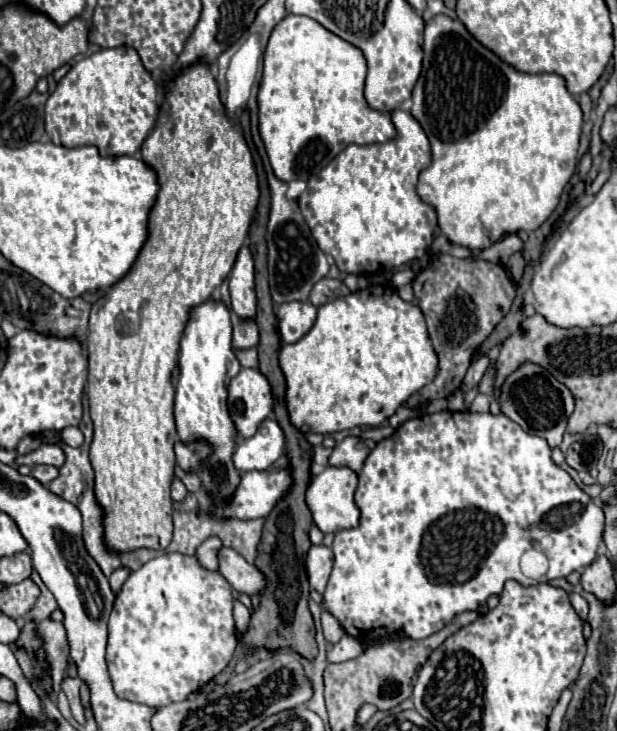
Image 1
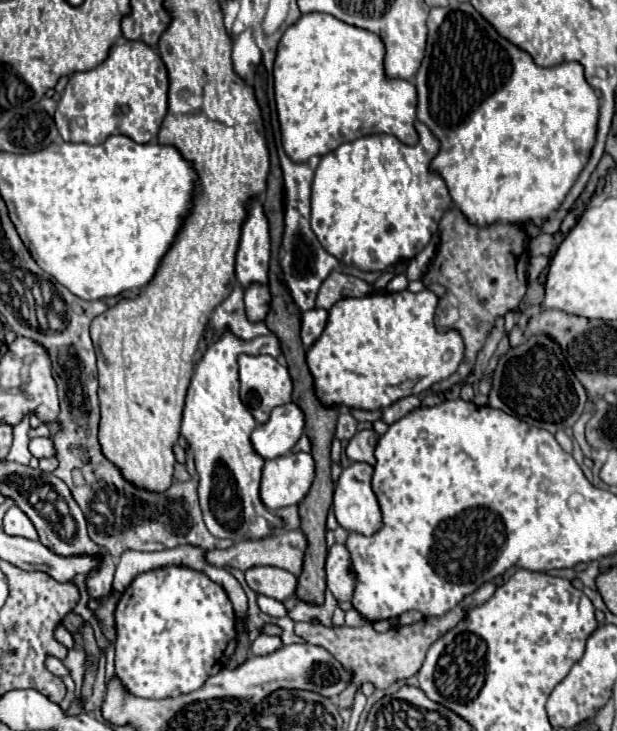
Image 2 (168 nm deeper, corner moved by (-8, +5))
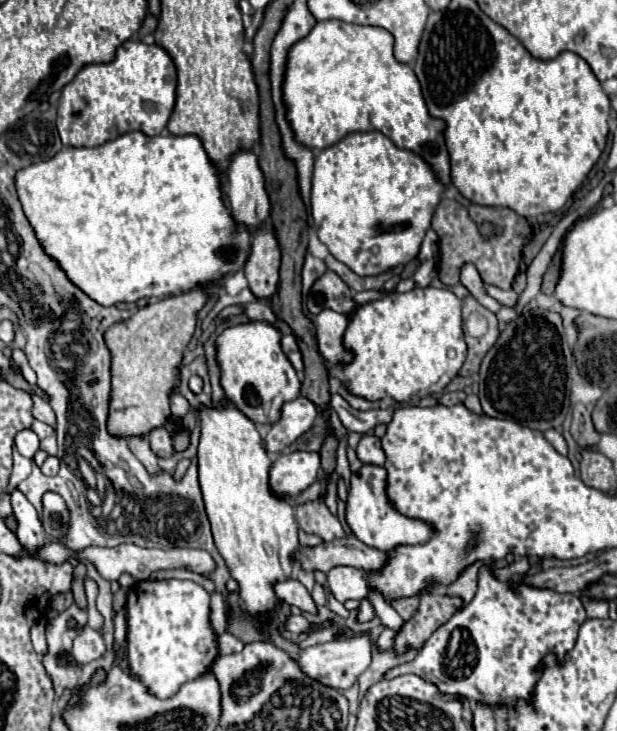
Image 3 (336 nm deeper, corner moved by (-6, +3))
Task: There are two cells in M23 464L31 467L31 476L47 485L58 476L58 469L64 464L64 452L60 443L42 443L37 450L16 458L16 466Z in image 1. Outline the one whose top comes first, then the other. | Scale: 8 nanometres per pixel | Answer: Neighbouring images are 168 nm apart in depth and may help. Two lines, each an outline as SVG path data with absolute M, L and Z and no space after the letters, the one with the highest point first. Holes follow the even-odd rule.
M42 443L37 450L33 450L29 454L19 455L16 458L16 466L23 464L27 464L31 469L37 465L51 465L59 469L64 464L64 452L60 448L60 443Z
M37 465L33 466L31 469L31 476L34 476L36 480L39 480L39 482L42 482L44 485L52 482L52 480L57 477L58 474L58 468L51 465Z

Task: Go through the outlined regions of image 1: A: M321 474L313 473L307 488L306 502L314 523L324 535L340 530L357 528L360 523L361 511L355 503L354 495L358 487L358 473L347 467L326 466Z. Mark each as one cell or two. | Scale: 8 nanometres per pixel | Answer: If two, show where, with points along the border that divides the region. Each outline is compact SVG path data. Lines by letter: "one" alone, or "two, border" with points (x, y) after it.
A: one

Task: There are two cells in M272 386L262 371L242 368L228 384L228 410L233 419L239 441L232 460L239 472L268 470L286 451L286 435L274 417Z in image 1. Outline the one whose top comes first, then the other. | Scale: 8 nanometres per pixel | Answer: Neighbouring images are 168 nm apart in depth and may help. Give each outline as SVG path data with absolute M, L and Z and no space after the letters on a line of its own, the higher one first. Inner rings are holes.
M242 368L228 384L228 410L239 439L256 434L259 425L274 413L272 386L262 371Z
M274 415L259 425L256 434L239 439L232 460L239 472L268 470L286 451L286 435Z

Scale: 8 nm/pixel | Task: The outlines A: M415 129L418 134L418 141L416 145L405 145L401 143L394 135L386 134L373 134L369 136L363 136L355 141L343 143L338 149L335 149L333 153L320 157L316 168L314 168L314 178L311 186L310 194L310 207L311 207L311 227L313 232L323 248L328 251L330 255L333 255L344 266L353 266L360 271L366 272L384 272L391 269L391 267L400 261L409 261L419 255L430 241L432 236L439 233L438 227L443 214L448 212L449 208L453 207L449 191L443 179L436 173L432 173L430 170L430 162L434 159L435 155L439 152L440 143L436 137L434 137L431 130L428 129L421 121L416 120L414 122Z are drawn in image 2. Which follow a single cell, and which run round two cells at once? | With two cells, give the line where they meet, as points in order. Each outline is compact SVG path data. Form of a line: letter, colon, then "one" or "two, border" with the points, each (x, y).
A: one

